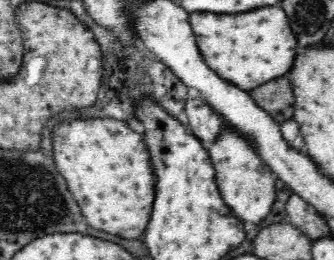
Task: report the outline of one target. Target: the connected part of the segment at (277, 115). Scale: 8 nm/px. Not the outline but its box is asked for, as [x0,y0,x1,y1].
[250,78,294,122]

